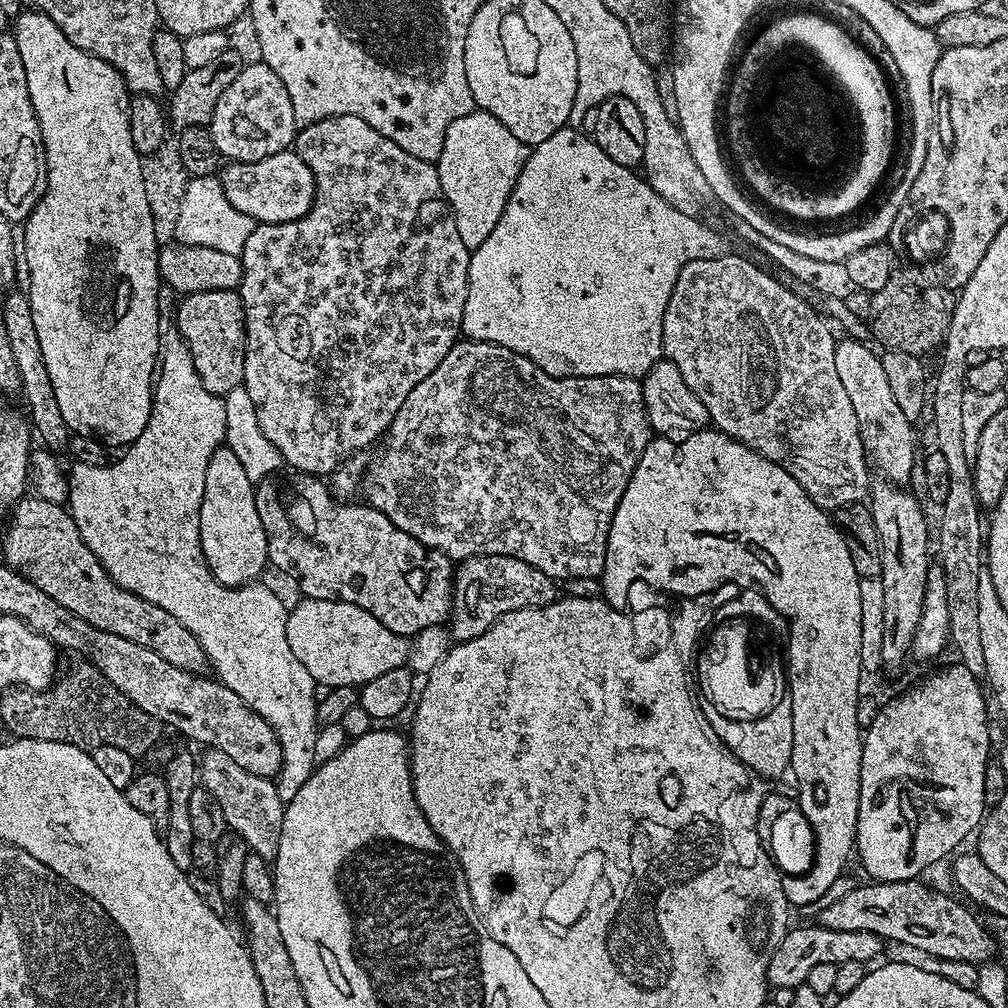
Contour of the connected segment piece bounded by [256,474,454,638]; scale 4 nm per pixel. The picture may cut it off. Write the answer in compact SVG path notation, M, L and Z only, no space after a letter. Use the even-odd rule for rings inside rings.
M300 474L295 478L297 480L289 486L285 496L280 493L279 486L274 482L275 479L259 481L256 484L256 505L258 506L258 518L262 518L262 530L266 530L269 565L273 569L276 567L278 571L285 572L300 587L299 595L301 597L309 600L337 600L346 602L350 606L358 606L362 610L366 610L366 614L374 614L374 618L378 618L378 622L382 622L382 626L394 630L394 634L405 638L413 638L427 627L443 625L451 617L454 562L449 556L430 546L422 546L422 542L418 542L418 538L410 538L410 534L406 534L406 530L398 530L398 526L394 526L394 522L390 522L390 518L386 518L386 514L382 514L382 510L372 508L367 502L359 502L360 504L341 502L321 477Z

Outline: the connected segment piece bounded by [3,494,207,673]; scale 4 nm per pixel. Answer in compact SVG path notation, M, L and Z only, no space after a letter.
M32 494L16 503L6 523L9 528L4 536L3 563L34 582L38 590L50 594L50 598L54 598L59 605L90 622L96 629L118 634L130 642L152 649L179 669L195 673L205 669L207 656L190 630L186 630L168 610L119 587L98 562L97 555L86 546L86 542L82 542L71 512L63 505Z

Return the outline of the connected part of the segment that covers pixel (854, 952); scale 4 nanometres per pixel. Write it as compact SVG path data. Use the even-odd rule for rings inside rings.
M815 922L809 924L809 928L789 927L787 934L782 938L782 942L778 942L768 967L768 983L773 989L787 988L787 990L793 990L799 987L807 981L810 970L814 970L814 966L838 965L842 962L858 962L867 965L868 960L874 959L879 952L881 955L881 937L874 935L873 932L826 930Z

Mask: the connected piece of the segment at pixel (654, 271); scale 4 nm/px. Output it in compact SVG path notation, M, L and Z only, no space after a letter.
M610 161L590 183L589 188L582 188L576 194L576 256L526 256L524 252L504 252L496 254L490 246L478 246L471 249L468 257L468 289L466 290L466 310L462 314L460 327L463 335L469 340L481 340L502 346L506 350L514 350L514 354L522 354L534 362L546 374L551 376L634 376L642 378L664 356L662 342L662 322L666 314L666 306L670 302L670 294L674 294L674 282L678 282L678 274L682 274L682 266L695 260L705 260L725 255L724 240L712 228L703 224L703 219L682 214L682 210L674 210L666 198L662 198L648 185L643 175L633 169Z

